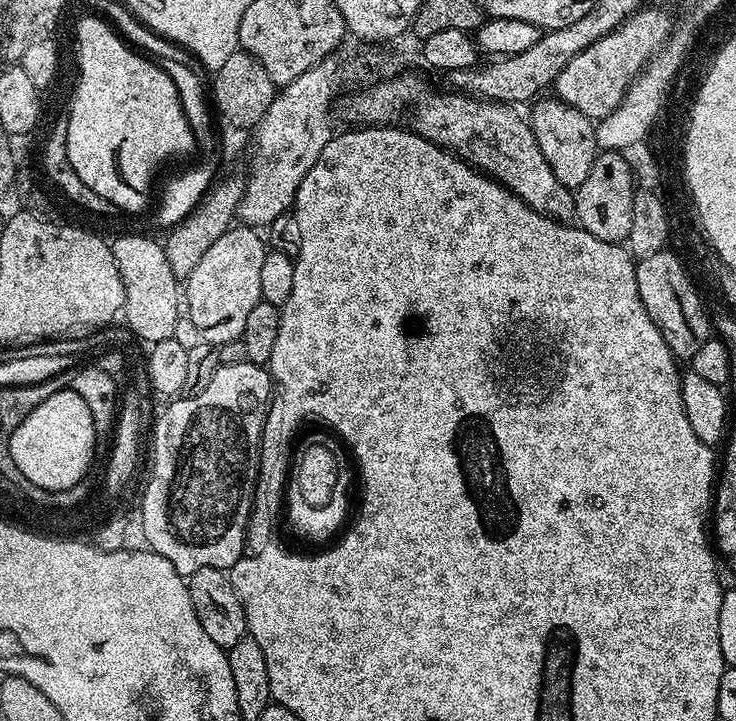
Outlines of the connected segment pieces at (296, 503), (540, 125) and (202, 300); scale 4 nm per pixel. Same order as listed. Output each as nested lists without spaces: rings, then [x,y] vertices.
[[[312,435],[302,450],[295,453],[289,471],[286,518],[298,535],[312,540],[332,535],[341,526],[348,510],[349,461],[343,447],[332,440]]]
[[[559,98],[544,99],[537,99],[531,105],[532,133],[542,154],[546,154],[546,162],[550,162],[556,177],[568,188],[575,190],[582,186],[582,182],[586,182],[586,174],[590,174],[590,166],[598,155],[596,124],[592,118],[580,113],[574,106],[565,104]]]
[[[251,226],[229,228],[202,259],[188,277],[182,288],[182,300],[186,314],[198,326],[204,343],[219,346],[234,342],[243,337],[246,330],[246,317],[259,302],[261,285],[262,258],[266,251],[261,233]]]

